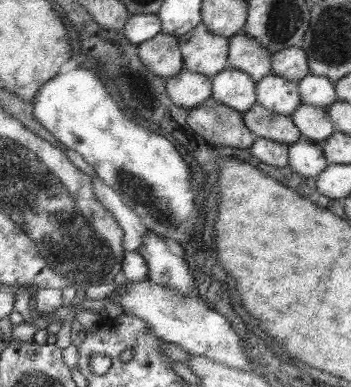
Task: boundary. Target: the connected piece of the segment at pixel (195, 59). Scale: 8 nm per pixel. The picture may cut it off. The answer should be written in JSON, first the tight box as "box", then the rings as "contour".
{"box":[177,22,228,78],"contour":[[[202,22],[190,32],[177,37],[183,68],[212,78],[228,67],[227,38],[214,35]]]}

